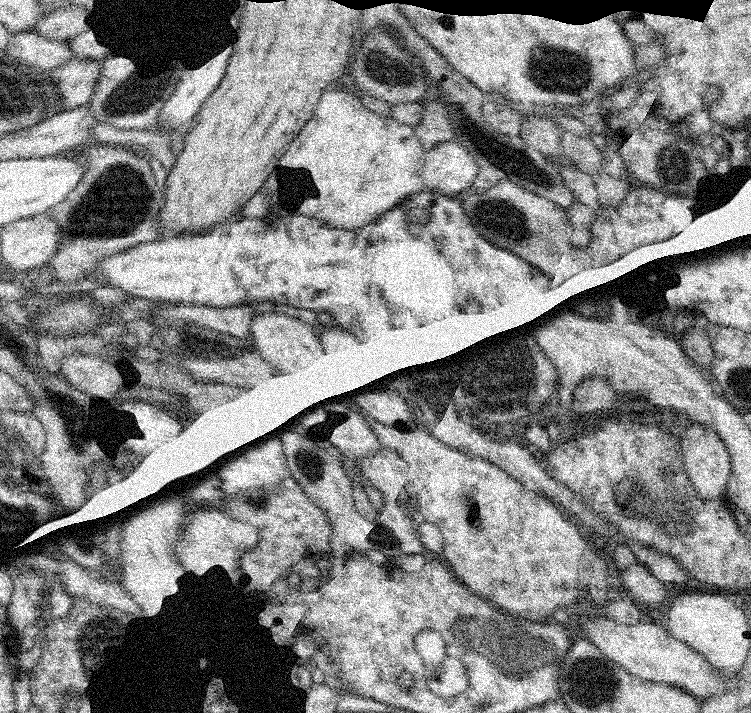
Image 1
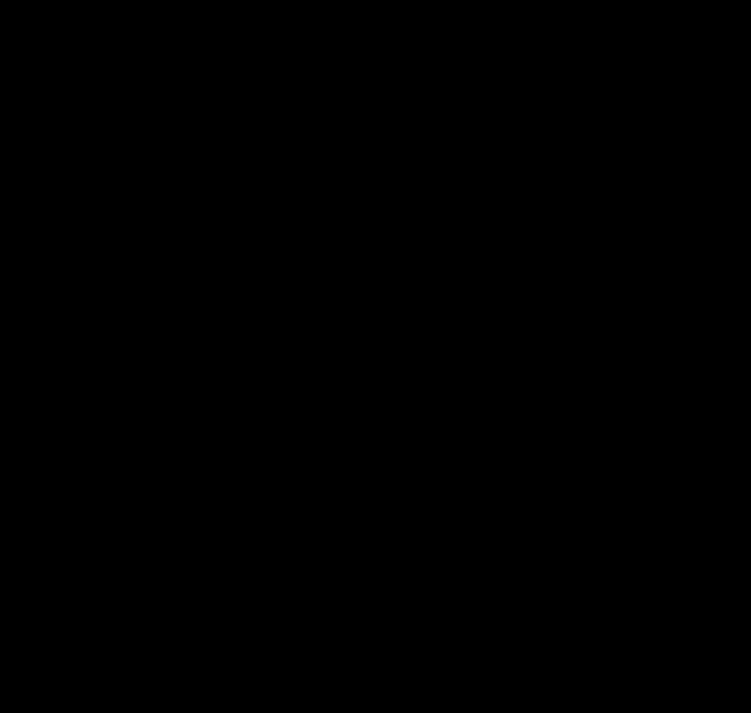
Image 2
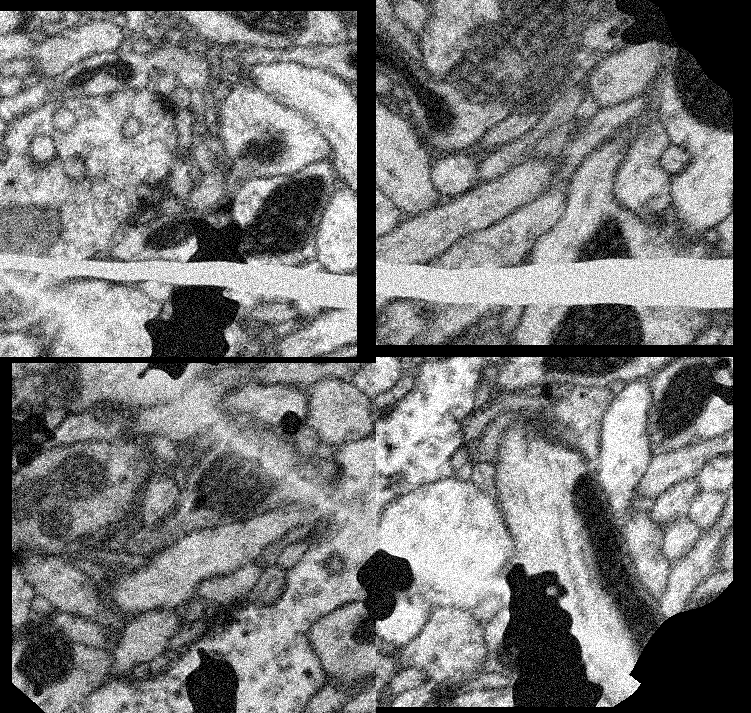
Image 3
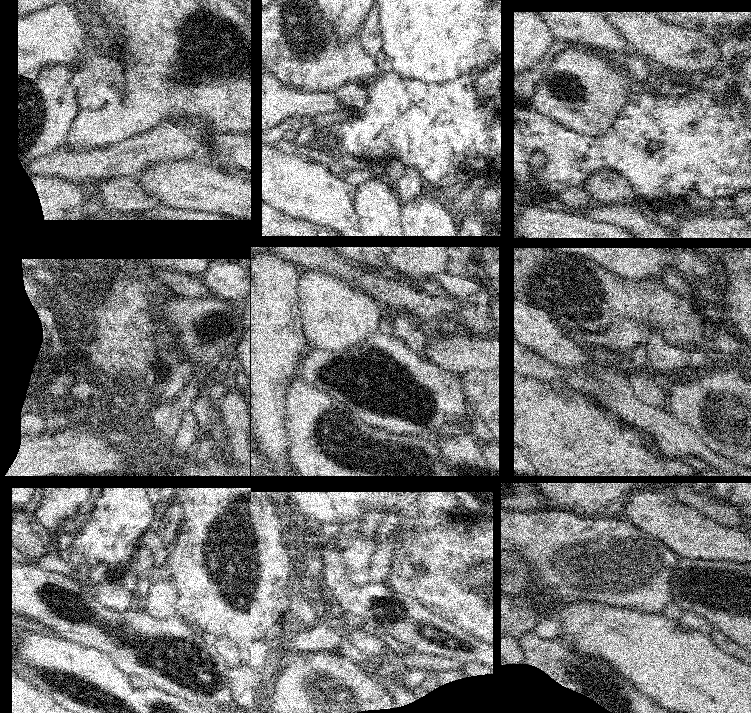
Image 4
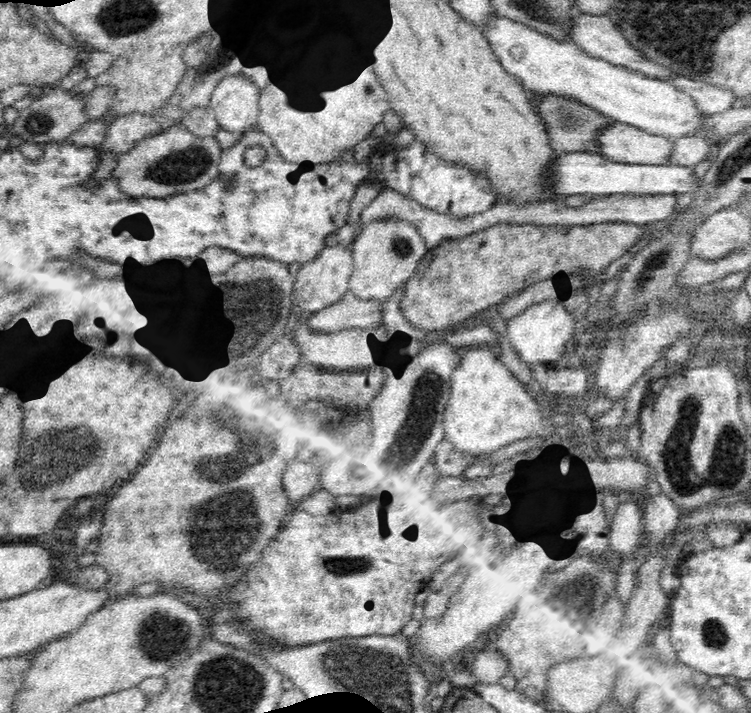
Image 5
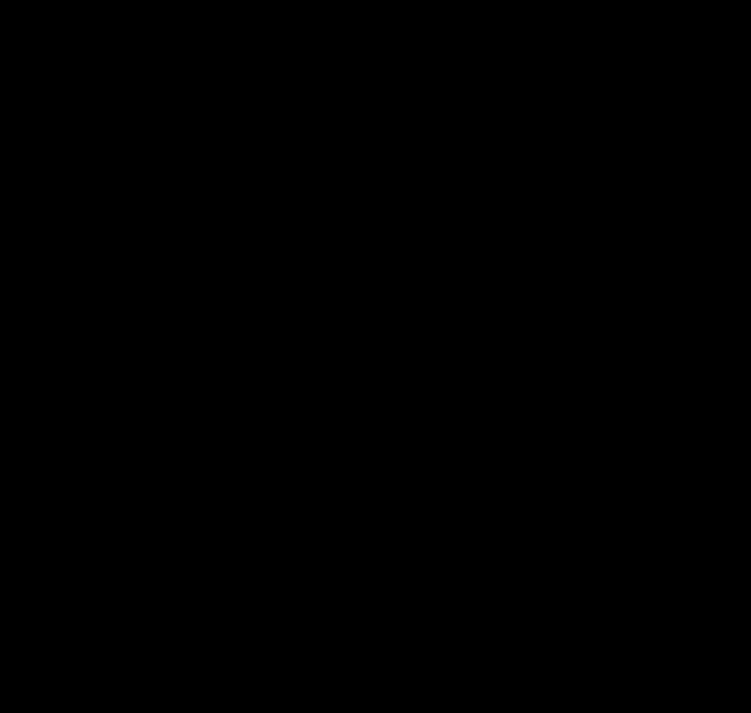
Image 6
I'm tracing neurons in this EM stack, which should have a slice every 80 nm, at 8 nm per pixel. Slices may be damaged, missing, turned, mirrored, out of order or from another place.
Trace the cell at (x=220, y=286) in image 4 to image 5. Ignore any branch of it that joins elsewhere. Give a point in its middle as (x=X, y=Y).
(x=542, y=332)

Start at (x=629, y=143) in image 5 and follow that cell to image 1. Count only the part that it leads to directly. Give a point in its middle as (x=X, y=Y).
(x=26, y=243)

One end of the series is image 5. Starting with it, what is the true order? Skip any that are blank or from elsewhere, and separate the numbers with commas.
5, 1, 3, 4

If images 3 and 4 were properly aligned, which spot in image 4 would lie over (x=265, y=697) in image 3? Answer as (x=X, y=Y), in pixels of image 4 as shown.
(x=691, y=129)

